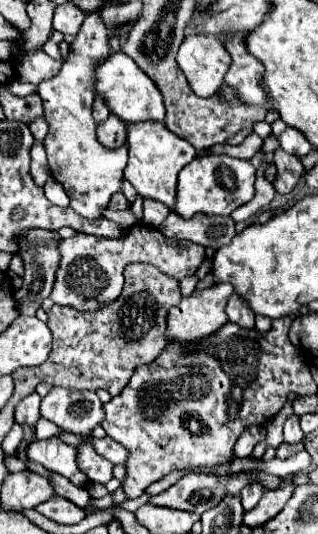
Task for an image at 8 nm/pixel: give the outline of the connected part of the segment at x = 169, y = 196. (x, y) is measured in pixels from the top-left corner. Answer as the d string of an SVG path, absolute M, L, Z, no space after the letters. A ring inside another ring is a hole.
M131 123L127 145L129 163L125 167L125 179L143 199L161 201L173 211L177 203L177 173L197 157L195 147L171 133L163 123Z

